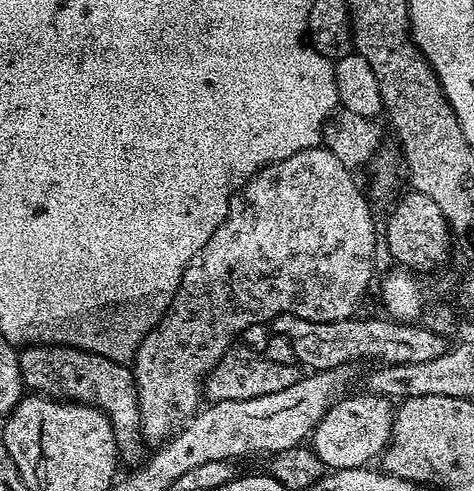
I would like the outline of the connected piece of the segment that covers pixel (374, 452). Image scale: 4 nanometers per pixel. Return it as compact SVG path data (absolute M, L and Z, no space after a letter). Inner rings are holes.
M361 394L331 403L324 417L314 426L312 449L320 457L323 468L339 471L373 464L373 459L375 462L389 445L395 412L391 400L383 395Z

